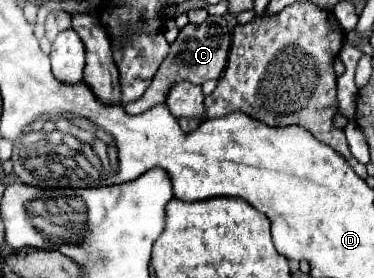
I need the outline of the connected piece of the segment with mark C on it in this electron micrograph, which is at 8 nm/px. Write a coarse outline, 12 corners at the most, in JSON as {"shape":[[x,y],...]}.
{"shape":[[222,16],[184,26],[148,90],[126,114],[164,104],[176,80],[204,84],[226,68]]}

